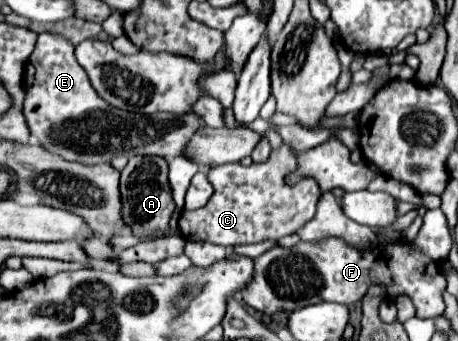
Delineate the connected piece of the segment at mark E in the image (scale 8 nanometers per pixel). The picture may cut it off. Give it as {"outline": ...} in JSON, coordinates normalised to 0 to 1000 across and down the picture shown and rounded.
{"outline":[[[92,94],[83,129],[57,188],[57,287],[52,340],[70,416],[92,422],[140,469],[179,481],[240,475],[258,452],[275,457],[393,457],[419,399],[445,370],[428,328],[371,334],[341,328],[332,340],[258,323],[223,293],[201,258],[183,199],[166,182],[162,129],[131,106]]]}

